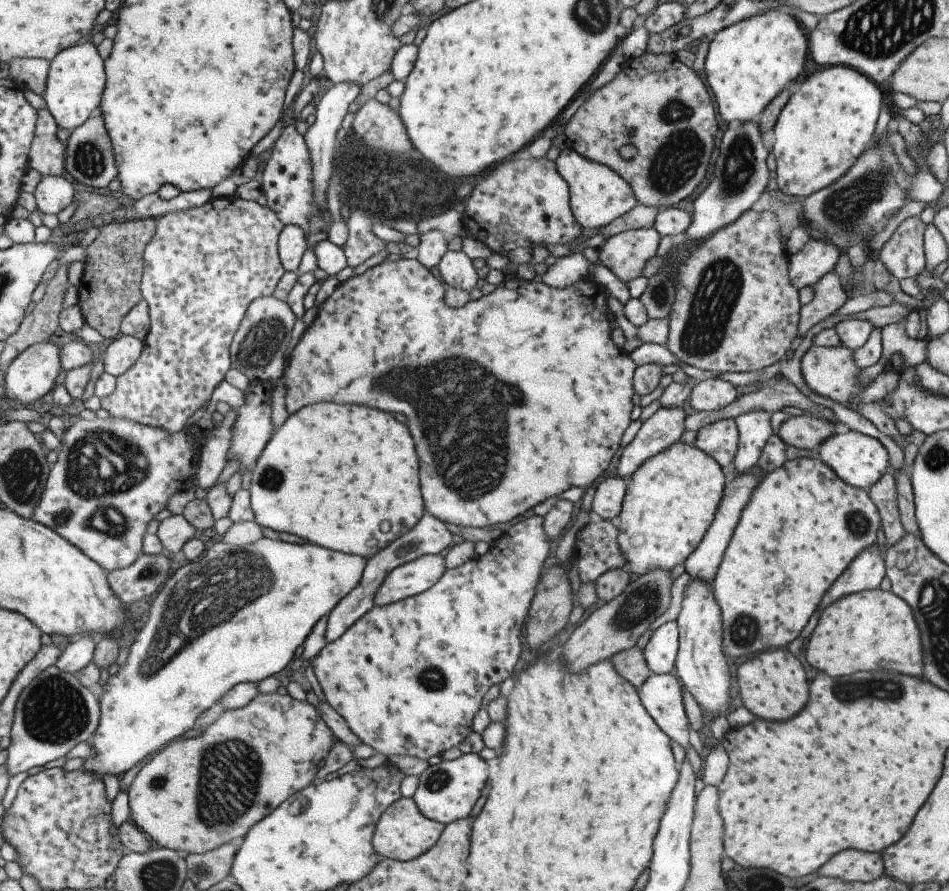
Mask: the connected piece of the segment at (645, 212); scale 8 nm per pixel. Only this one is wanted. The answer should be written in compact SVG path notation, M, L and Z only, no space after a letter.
M635 203L633 208L621 216L614 218L606 227L601 229L601 234L607 237L629 229L650 229L653 227L655 215L660 209Z

